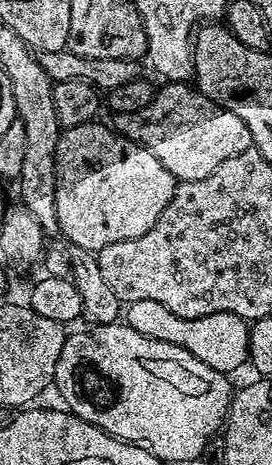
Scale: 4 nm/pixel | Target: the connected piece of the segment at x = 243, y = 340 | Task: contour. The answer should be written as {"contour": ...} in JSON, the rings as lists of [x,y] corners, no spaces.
{"contour":[[[153,299],[132,301],[125,309],[125,322],[141,335],[168,341],[176,347],[185,348],[189,354],[207,364],[213,371],[226,375],[234,375],[239,368],[249,361],[251,352],[251,330],[248,322],[232,313],[214,313],[208,317],[185,319],[181,315],[173,315],[169,307],[161,307],[161,303],[153,303]]]}

